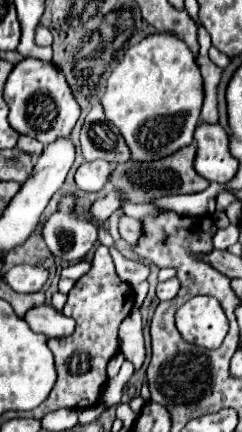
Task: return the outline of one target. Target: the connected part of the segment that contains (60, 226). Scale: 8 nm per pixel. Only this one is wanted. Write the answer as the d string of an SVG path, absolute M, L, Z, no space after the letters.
M68 196L44 224L44 240L50 252L66 262L78 262L96 244L96 226L70 212L74 200Z

